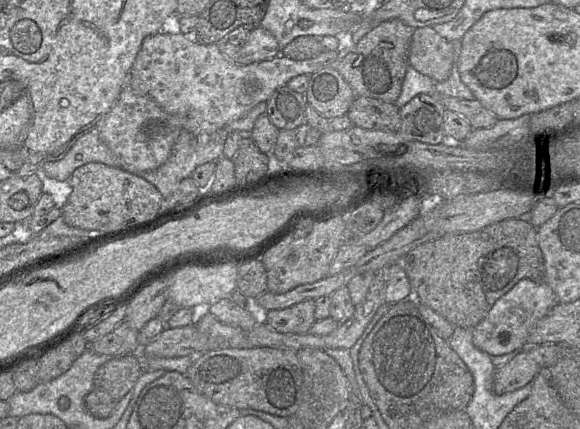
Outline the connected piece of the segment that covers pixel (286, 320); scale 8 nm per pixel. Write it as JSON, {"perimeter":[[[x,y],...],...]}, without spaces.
{"perimeter":[[[310,299],[289,308],[267,312],[266,324],[272,330],[286,334],[309,333],[315,323],[315,300]]]}

